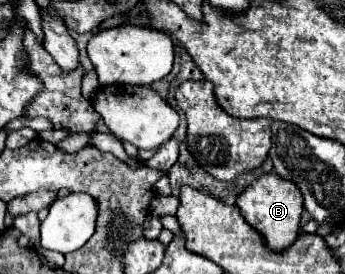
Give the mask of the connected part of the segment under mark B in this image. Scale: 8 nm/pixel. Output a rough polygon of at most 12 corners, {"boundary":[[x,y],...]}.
{"boundary":[[264,173],[236,199],[270,249],[286,249],[304,211],[296,183]]}

